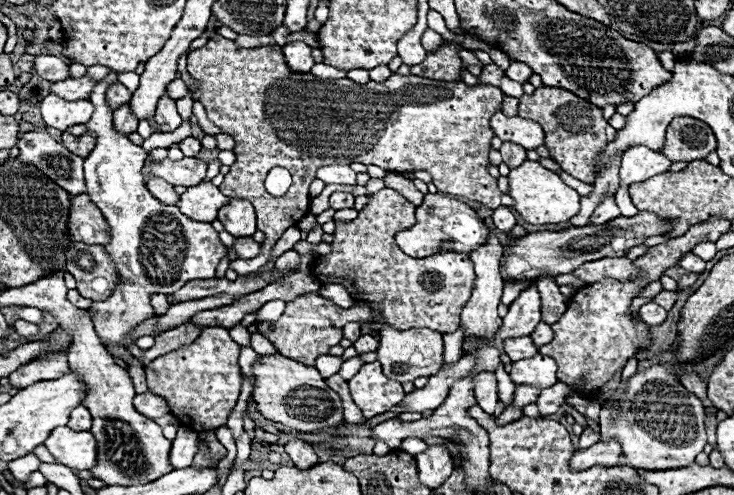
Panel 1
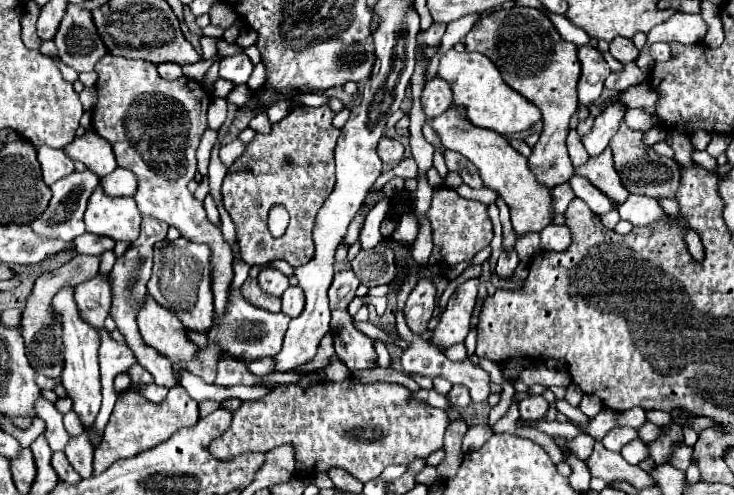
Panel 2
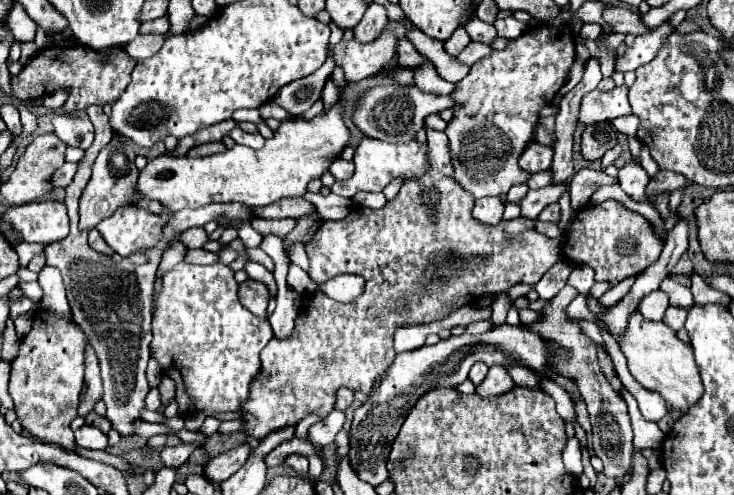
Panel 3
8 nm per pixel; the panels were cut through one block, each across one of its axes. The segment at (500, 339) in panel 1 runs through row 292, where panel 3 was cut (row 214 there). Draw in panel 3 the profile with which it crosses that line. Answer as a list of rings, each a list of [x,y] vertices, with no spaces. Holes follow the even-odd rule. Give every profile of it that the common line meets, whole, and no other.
[[[558,184],[558,186],[546,186],[546,188],[540,188],[540,190],[528,190],[528,194],[518,200],[516,204],[520,206],[520,216],[522,218],[528,218],[528,220],[536,220],[538,214],[552,202],[558,202],[560,194],[566,190],[564,184]]]

